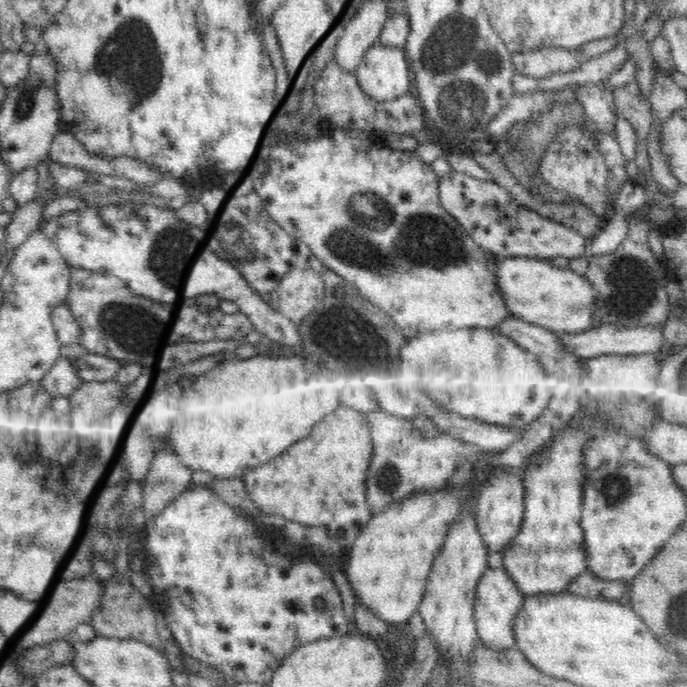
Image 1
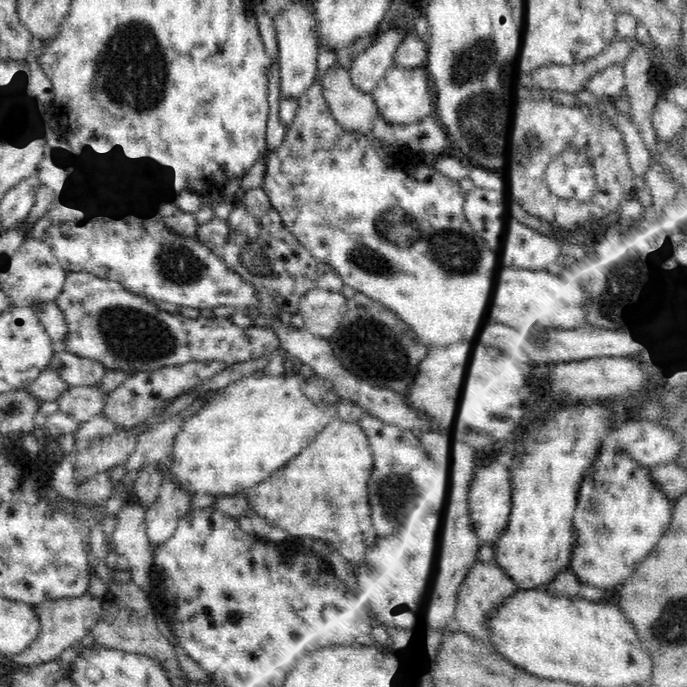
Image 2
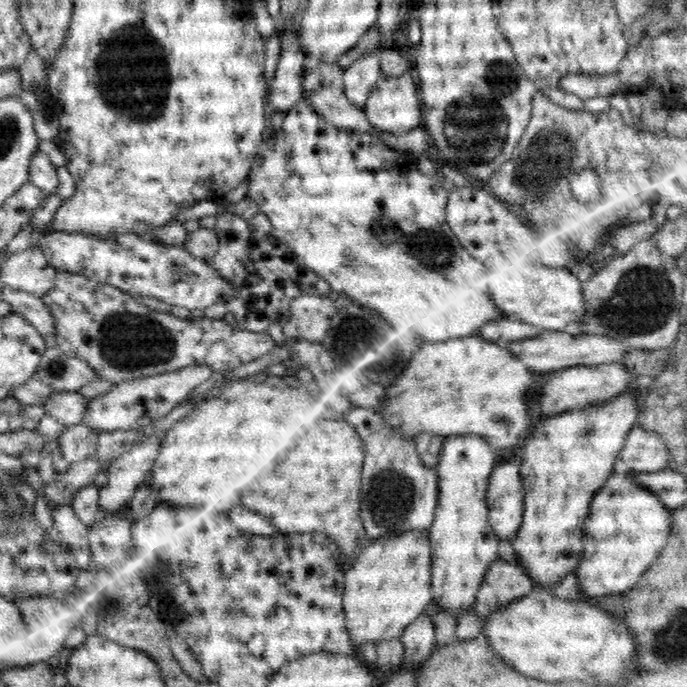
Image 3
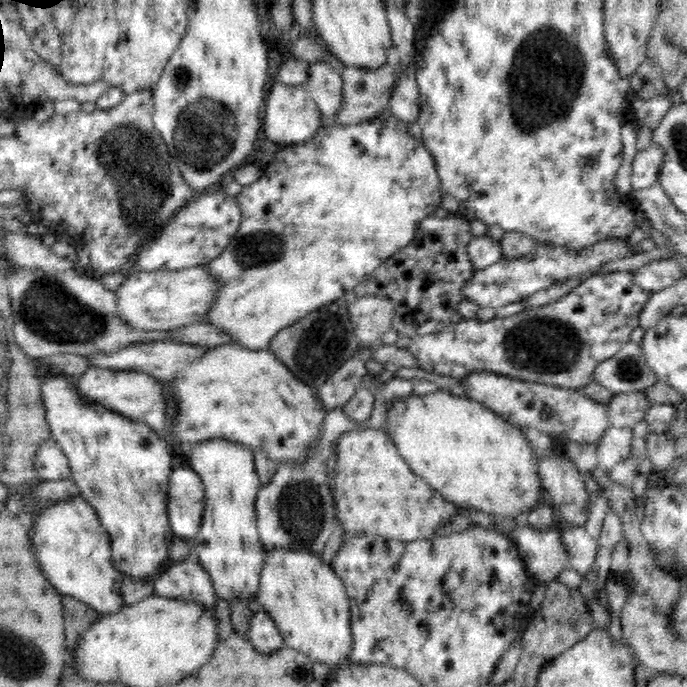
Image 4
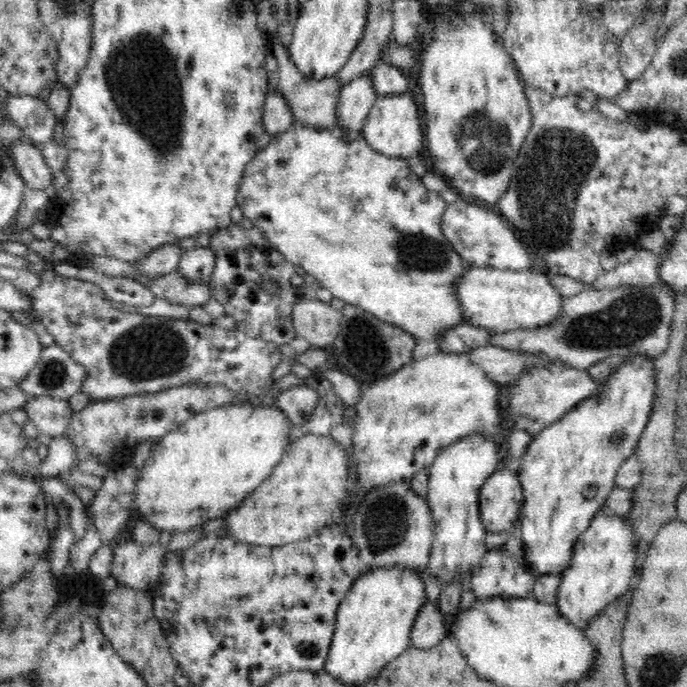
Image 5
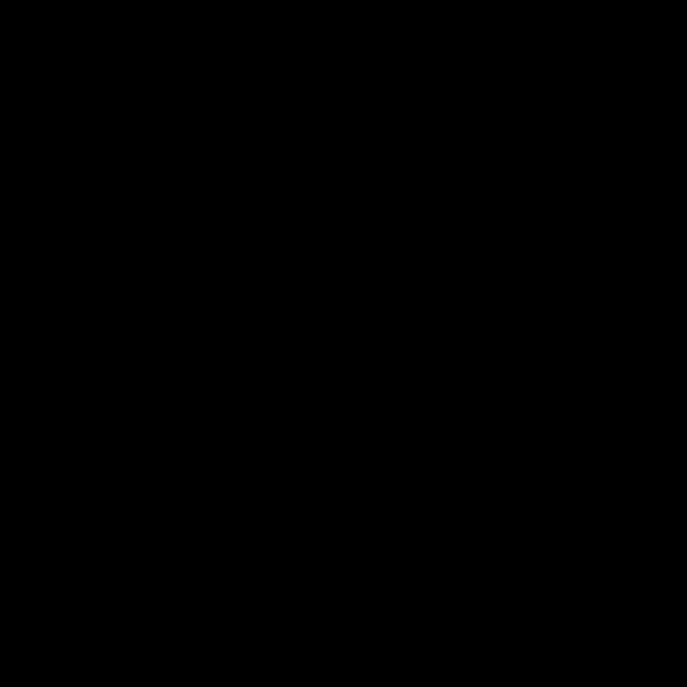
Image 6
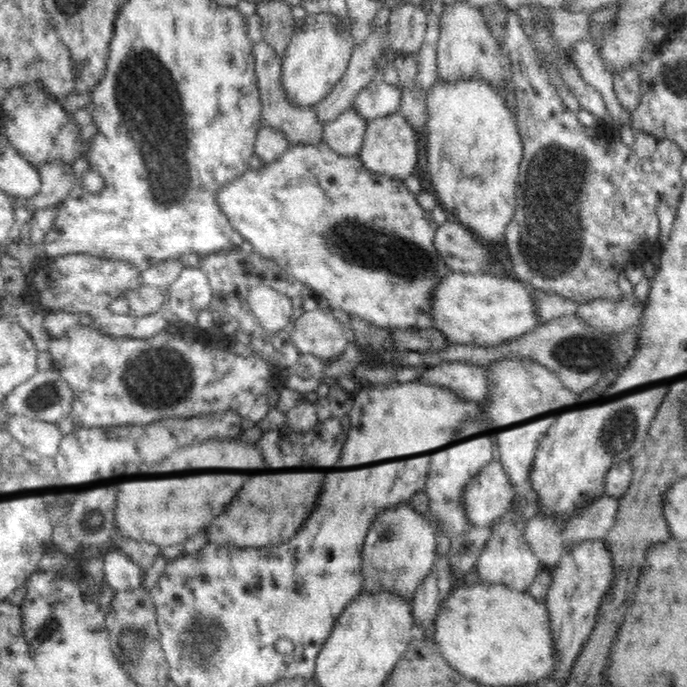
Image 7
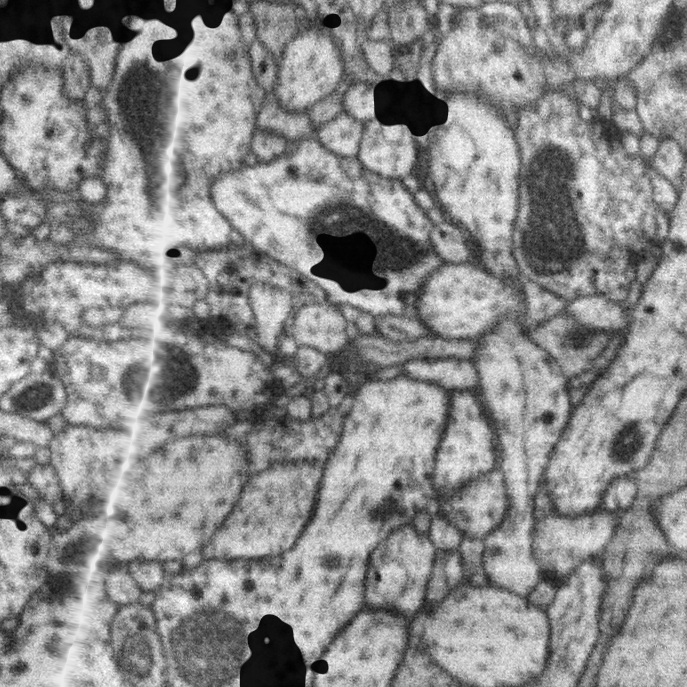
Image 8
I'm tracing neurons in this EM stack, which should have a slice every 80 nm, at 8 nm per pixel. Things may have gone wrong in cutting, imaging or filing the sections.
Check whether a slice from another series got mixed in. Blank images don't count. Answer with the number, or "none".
none

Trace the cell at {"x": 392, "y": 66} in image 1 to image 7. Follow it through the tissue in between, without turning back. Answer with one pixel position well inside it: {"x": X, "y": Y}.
{"x": 390, "y": 149}

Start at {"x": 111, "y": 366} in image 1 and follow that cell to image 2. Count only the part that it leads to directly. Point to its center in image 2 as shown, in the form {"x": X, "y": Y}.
{"x": 77, "y": 371}

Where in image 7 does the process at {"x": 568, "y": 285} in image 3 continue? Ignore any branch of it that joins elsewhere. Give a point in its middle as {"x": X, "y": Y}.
{"x": 470, "y": 310}

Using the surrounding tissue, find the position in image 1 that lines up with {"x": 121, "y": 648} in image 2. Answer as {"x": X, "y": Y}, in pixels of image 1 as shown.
{"x": 114, "y": 638}

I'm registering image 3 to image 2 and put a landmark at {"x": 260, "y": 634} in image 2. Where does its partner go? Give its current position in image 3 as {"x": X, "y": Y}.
{"x": 255, "y": 626}

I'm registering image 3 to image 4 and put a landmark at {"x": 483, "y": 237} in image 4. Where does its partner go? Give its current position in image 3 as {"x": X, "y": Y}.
{"x": 199, "y": 240}

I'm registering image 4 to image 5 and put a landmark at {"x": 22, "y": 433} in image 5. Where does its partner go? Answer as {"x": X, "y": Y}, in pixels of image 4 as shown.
{"x": 664, "y": 433}

